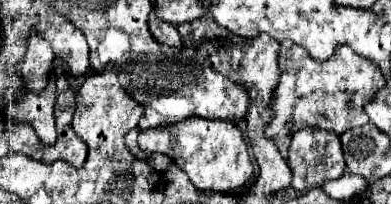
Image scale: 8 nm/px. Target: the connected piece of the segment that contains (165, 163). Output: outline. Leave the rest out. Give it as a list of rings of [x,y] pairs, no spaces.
[[[153,153],[149,159],[145,159],[155,171],[159,171],[159,173],[163,173],[163,171],[167,171],[167,167],[169,167],[169,163],[171,163],[171,159],[169,157],[165,157],[165,155],[159,155],[159,153]]]

